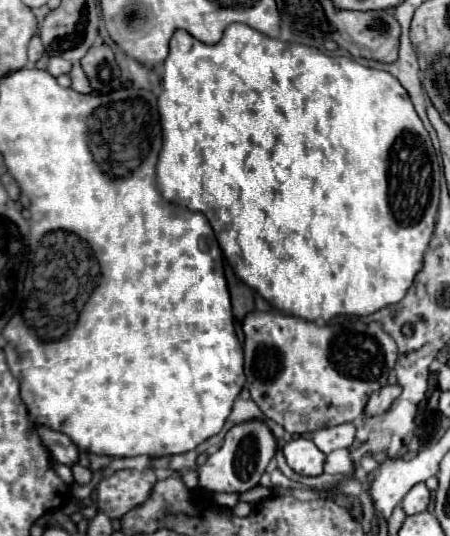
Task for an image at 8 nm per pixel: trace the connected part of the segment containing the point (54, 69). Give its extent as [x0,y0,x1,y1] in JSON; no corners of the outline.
[48,57,72,77]

